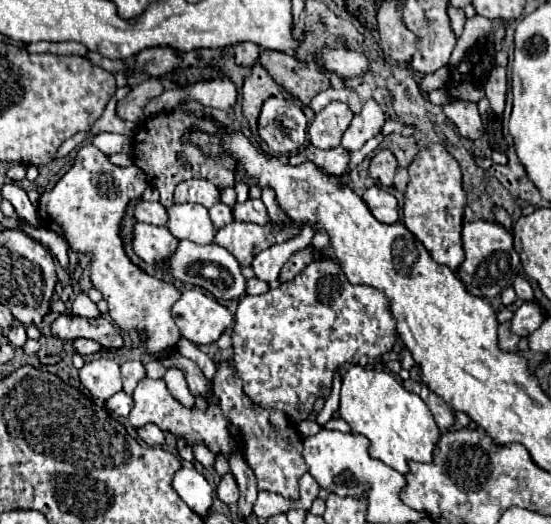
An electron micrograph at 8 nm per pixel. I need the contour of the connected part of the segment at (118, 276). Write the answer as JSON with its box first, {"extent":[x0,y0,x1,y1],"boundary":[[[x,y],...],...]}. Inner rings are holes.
{"extent":[37,144,181,360],"boundary":[[[89,144],[77,152],[75,164],[55,184],[55,188],[49,194],[41,194],[37,210],[41,224],[61,234],[75,254],[85,252],[93,256],[91,282],[109,304],[111,320],[121,330],[143,332],[145,354],[161,360],[175,352],[173,348],[181,338],[181,332],[171,318],[171,308],[181,298],[181,292],[173,284],[157,280],[135,266],[121,240],[121,220],[125,208],[131,200],[141,198],[145,188],[147,176],[141,168],[113,166],[101,150]]]}

